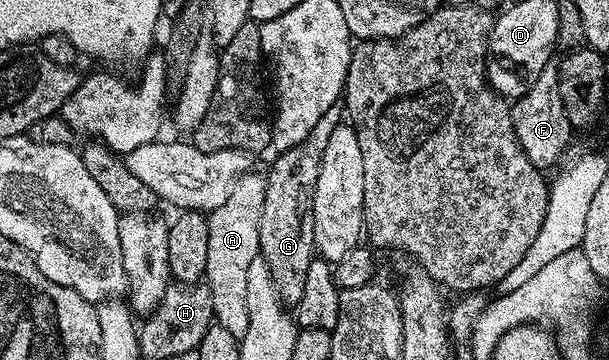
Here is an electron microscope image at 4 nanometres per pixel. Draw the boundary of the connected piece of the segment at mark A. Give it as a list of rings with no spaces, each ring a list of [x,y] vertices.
[[[248,172],[233,184],[229,200],[221,208],[207,214],[209,224],[209,260],[205,275],[205,287],[212,296],[214,321],[233,332],[240,340],[249,329],[249,308],[245,308],[246,278],[249,264],[260,257],[258,228],[261,226],[261,212],[264,207],[266,177],[262,173]]]

